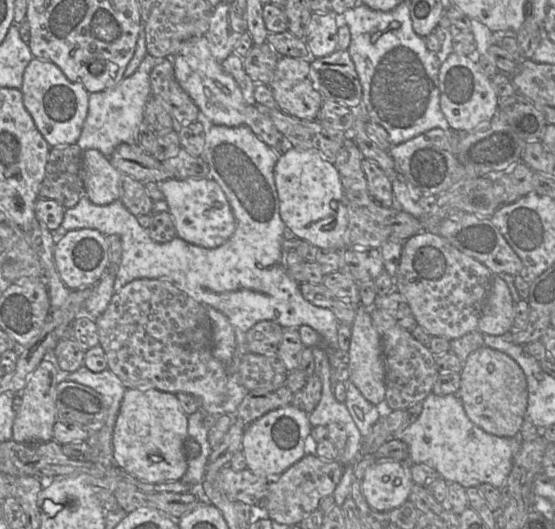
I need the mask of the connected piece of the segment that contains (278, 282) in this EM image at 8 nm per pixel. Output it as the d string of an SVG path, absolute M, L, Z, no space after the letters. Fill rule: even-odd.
M208 124L202 159L209 167L209 178L215 180L223 190L232 209L236 229L221 246L204 248L193 245L179 237L169 242L153 241L147 229L128 211L120 200L107 205L95 205L83 193L78 203L66 208L60 226L51 230L54 243L61 240L67 231L81 228L95 229L104 235L116 234L121 239L122 254L113 289L120 291L135 279L168 281L184 291L196 302L223 313L235 333L236 347L231 361L226 366L227 398L222 405L222 414L234 416L238 406L249 391L238 383L238 367L242 357L248 353L246 333L260 321L273 321L283 328L299 328L308 325L321 336L321 345L312 348L314 373L322 382L321 399L309 414L312 427L341 423L347 433L347 442L338 460L345 468L340 482L332 493L335 504L340 506L351 497L354 465L361 455L362 435L353 421L345 403L336 400L330 383L331 365L328 350L339 351L338 327L340 322L330 308L315 306L301 294L300 283L289 274L282 252L286 225L279 212L279 199L274 182L274 168L279 154L257 137L250 127L241 125L227 127Z

